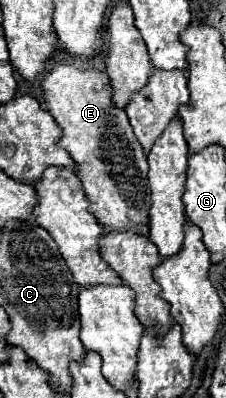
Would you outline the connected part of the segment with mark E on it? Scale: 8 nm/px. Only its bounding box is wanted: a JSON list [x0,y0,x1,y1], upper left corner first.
[42,61,150,231]

